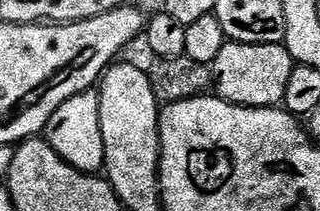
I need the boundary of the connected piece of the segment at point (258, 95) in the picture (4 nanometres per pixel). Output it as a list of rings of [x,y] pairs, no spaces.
[[[227,40],[213,63],[213,84],[217,96],[234,105],[247,105],[253,109],[269,109],[282,105],[284,91],[288,91],[288,78],[292,76],[295,59],[281,45],[253,45]]]

